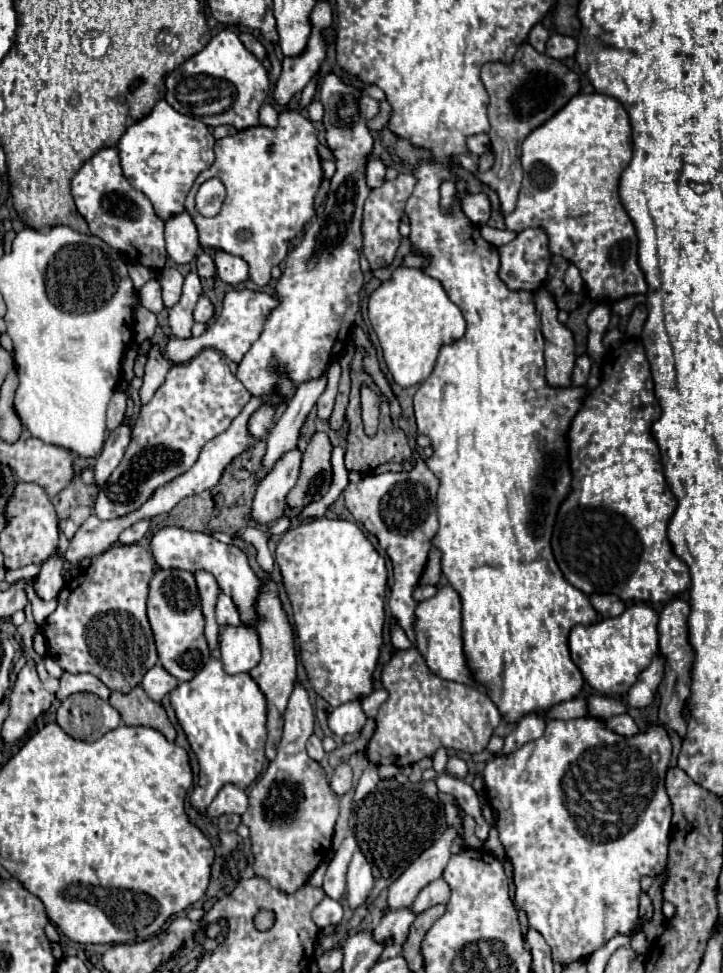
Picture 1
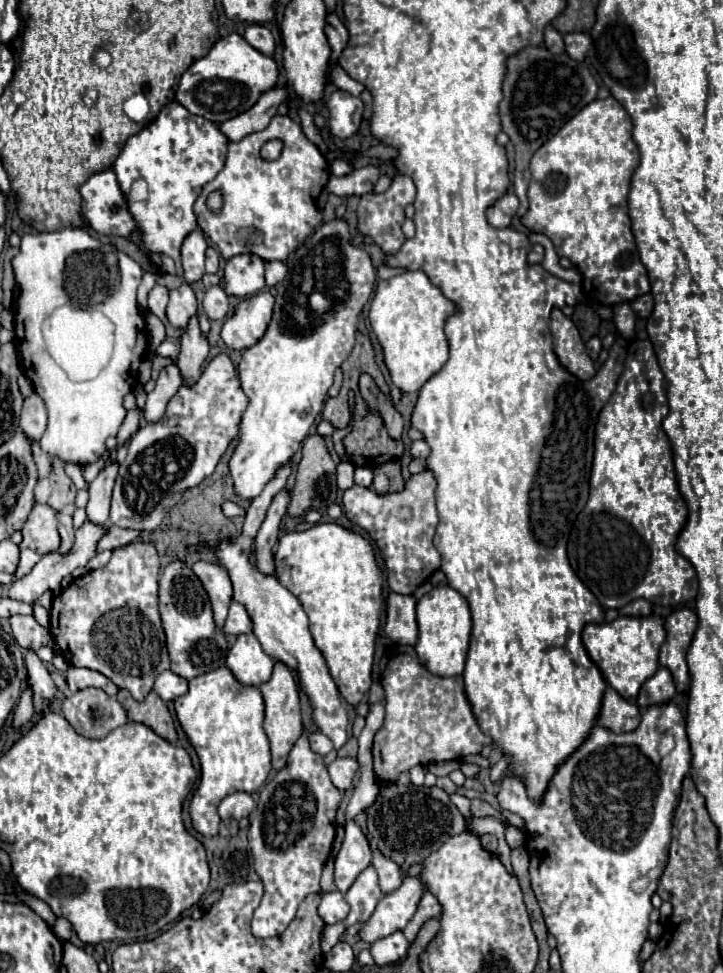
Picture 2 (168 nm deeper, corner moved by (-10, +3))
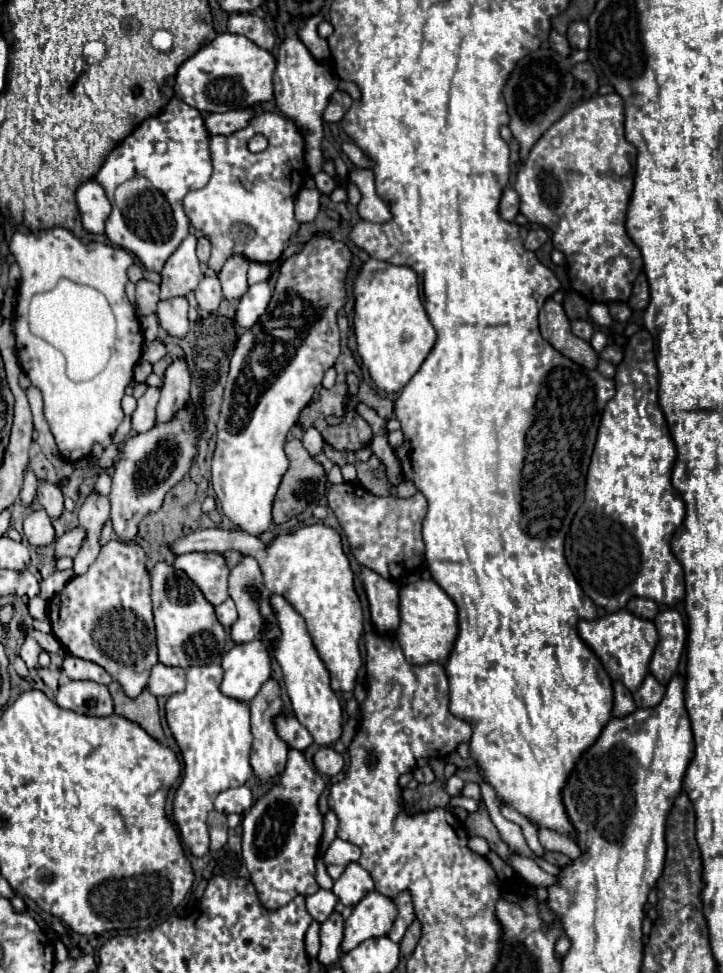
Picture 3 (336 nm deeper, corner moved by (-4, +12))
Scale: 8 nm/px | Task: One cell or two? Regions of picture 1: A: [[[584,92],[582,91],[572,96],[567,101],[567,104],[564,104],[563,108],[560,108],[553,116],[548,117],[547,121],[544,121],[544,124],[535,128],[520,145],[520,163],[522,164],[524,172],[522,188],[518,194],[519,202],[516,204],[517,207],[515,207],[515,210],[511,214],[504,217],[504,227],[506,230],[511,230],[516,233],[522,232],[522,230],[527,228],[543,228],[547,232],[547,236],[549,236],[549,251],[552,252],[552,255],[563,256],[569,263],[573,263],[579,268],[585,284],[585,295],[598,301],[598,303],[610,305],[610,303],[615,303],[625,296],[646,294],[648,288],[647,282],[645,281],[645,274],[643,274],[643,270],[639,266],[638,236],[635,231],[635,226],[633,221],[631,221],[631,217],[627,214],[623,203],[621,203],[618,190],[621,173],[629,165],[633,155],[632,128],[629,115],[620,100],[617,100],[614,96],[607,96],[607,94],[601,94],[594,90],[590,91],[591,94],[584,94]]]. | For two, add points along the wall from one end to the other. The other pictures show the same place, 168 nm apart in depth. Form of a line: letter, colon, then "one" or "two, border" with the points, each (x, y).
A: one

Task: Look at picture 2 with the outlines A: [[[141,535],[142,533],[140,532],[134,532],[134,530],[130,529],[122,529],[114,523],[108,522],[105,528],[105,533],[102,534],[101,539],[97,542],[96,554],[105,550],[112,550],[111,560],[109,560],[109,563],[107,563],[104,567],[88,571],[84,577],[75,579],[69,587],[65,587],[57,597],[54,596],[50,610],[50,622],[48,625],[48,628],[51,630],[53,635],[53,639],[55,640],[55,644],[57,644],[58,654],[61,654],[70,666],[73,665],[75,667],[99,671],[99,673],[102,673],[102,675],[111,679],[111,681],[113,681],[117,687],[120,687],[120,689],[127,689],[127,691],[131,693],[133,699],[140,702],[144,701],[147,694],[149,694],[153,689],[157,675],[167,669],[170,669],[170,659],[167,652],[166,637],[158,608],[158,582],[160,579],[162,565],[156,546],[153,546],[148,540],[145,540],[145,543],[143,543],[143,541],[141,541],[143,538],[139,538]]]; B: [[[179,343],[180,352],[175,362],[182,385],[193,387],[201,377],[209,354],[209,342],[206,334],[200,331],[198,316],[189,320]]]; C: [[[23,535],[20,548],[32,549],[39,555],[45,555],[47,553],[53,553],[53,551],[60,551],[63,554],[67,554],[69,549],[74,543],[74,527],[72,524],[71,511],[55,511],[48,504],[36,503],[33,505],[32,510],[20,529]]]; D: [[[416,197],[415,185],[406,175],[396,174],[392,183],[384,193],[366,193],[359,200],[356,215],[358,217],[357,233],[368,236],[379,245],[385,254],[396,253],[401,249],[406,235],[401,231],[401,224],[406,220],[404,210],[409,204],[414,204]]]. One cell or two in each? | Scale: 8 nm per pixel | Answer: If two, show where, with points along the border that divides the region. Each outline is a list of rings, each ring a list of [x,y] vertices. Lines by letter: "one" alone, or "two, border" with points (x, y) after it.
A: two, border (139, 538), (125, 544), (112, 550)
B: one
C: two, border (58, 511), (55, 515), (57, 532), (60, 538), (58, 550)
D: one

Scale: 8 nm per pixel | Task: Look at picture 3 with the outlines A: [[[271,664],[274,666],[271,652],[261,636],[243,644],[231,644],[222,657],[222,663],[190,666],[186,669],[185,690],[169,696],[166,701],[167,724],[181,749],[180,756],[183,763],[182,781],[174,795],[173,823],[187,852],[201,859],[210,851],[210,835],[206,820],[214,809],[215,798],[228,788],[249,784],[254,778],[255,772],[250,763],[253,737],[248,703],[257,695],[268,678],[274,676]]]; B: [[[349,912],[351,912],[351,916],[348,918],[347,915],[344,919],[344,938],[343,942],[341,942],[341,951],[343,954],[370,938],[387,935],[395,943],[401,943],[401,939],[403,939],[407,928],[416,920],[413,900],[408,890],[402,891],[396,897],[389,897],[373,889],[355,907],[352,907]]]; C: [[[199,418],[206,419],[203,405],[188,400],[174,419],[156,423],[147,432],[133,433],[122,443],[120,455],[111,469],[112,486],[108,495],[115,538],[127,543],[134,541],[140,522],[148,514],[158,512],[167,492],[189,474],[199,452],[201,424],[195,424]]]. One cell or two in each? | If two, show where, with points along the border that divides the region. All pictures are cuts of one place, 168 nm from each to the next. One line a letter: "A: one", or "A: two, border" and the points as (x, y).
A: two, border (220, 664), (223, 674), (218, 687), (226, 695), (247, 703)
B: two, border (394, 897), (396, 916), (387, 934)
C: one

